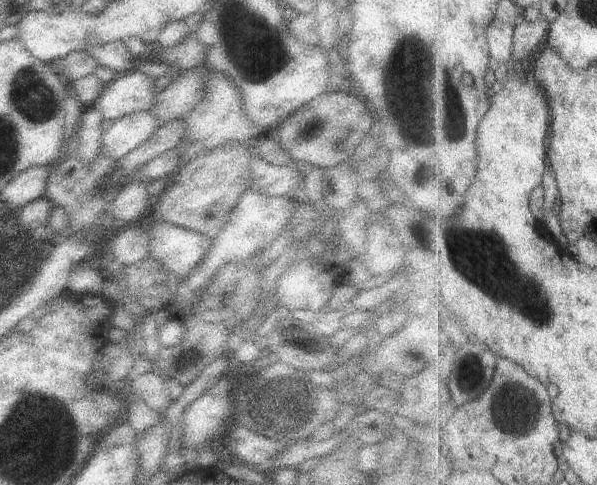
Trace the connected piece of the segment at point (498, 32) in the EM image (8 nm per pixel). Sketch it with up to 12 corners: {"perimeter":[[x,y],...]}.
{"perimeter":[[498,17],[487,33],[489,55],[513,64],[516,24]]}

